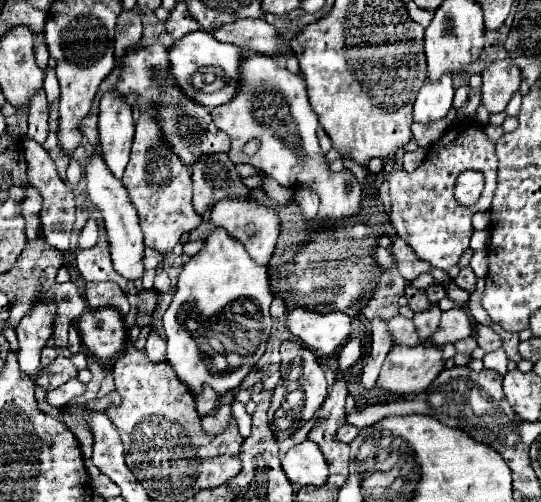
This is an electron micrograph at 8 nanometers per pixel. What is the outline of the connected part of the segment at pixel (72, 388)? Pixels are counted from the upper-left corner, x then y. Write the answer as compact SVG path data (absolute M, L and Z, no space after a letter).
M71 378L67 384L63 384L63 386L55 388L53 392L49 392L49 394L47 394L47 402L49 402L51 406L61 408L61 406L63 406L63 404L67 404L69 400L73 400L73 398L81 396L81 394L85 392L85 388L87 388L87 386L85 386L79 378Z

